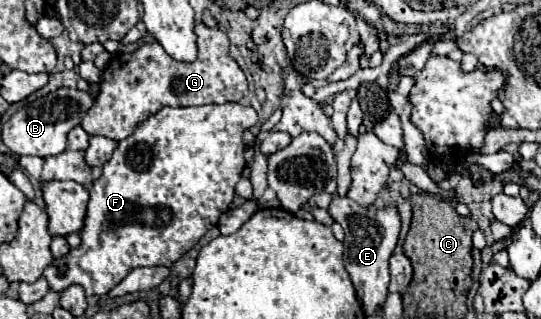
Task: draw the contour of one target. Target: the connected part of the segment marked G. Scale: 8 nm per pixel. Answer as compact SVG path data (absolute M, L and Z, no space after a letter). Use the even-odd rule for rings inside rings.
M202 22L196 24L198 60L176 62L158 42L144 44L132 54L116 54L104 68L100 94L96 104L82 120L82 128L90 136L106 136L112 140L128 138L140 122L162 110L164 106L202 106L238 102L248 94L248 82L240 66L228 54L228 36Z

